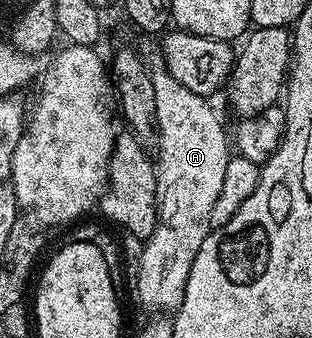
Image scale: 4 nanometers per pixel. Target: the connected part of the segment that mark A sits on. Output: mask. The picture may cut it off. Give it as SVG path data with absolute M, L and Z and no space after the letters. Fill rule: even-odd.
M161 55L150 56L148 65L154 87L156 146L160 148L156 154L156 225L154 234L141 247L144 249L140 252L140 269L134 272L134 292L136 288L137 298L153 308L153 313L172 314L184 297L194 258L198 258L202 242L213 229L210 213L232 156L229 137L227 140L212 102L175 81Z

